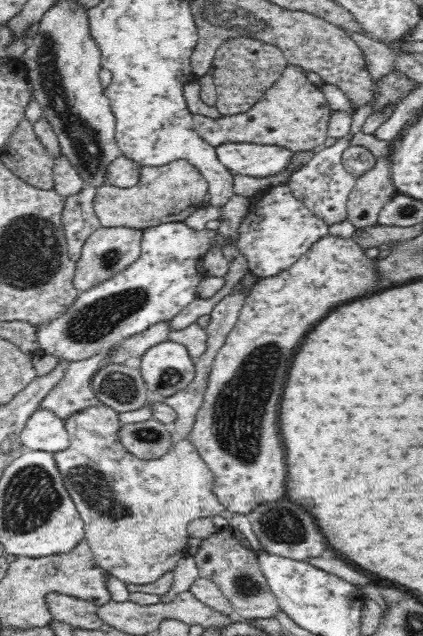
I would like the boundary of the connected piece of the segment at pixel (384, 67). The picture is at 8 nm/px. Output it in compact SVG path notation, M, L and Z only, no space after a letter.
M347 31L354 39L354 42L364 51L364 57L368 59L370 74L375 80L380 80L380 76L386 76L390 70L395 68L395 55L388 45L384 45L379 40L372 39L366 34L358 34Z

